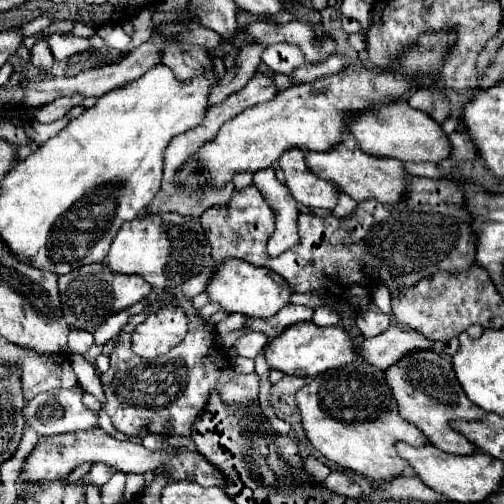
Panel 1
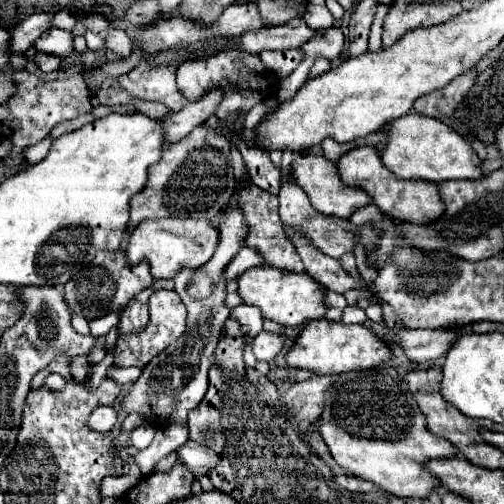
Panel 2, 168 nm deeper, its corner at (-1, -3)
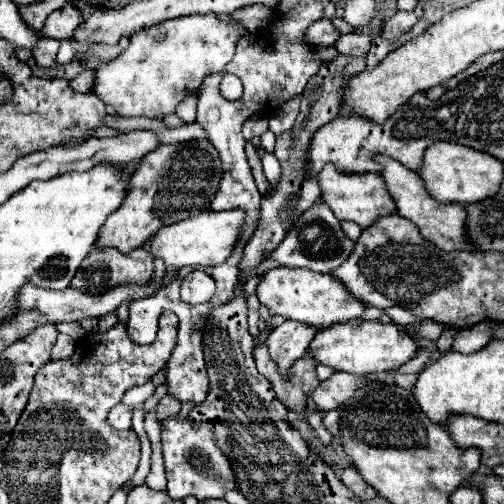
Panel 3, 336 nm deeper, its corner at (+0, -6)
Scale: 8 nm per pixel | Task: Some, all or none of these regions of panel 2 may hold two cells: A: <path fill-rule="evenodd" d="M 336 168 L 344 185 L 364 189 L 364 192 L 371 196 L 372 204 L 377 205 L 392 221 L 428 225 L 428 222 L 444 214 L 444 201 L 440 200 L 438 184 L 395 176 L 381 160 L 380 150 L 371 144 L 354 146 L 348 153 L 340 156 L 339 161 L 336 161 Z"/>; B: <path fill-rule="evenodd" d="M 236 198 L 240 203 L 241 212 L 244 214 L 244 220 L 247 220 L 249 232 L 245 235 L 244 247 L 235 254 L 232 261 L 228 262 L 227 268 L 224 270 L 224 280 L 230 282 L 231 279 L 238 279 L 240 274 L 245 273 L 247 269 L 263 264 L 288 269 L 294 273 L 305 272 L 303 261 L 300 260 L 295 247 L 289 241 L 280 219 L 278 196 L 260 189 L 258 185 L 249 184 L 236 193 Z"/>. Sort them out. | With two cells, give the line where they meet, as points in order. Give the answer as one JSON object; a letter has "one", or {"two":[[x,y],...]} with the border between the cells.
{"A":"one","B":{"two":[[245,245],[254,248],[266,263]]}}

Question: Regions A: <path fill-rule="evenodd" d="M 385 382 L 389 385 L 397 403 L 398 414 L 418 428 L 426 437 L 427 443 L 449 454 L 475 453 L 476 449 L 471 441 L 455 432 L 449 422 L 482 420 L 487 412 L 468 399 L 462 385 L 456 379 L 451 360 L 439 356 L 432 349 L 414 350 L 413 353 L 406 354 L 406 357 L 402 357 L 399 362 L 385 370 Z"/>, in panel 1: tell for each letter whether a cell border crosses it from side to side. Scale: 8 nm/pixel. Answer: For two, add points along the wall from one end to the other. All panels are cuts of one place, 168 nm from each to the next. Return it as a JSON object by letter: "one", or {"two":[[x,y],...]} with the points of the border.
{"A":"one"}

